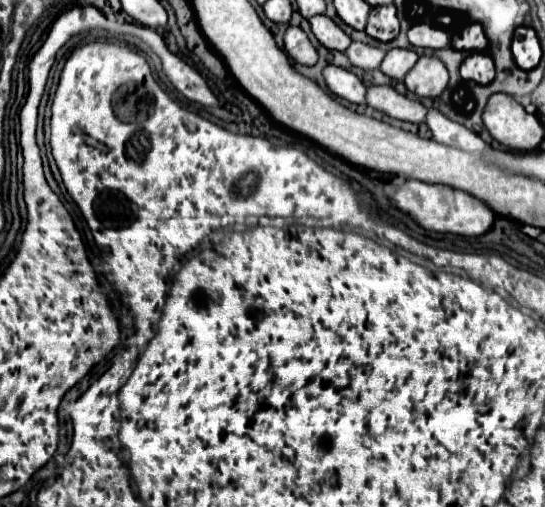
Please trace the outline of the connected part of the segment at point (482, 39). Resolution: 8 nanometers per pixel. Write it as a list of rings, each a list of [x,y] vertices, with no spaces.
[[[479,24],[467,26],[461,34],[457,34],[451,42],[455,50],[461,52],[487,52],[489,50],[489,40],[483,34],[483,28]]]

